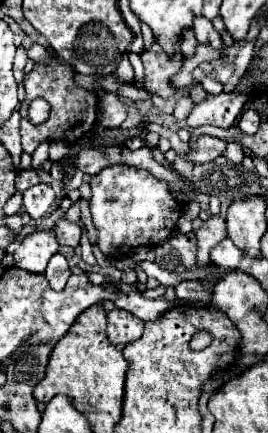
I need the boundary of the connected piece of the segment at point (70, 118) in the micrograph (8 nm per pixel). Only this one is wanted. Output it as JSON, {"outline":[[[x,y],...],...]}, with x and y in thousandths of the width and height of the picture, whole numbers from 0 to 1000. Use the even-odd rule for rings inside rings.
{"outline":[[[194,134],[194,143],[179,152],[134,148],[127,162],[112,171],[97,171],[90,199],[97,199],[97,231],[75,245],[75,263],[82,263],[75,309],[82,309],[90,351],[127,351],[157,323],[172,323],[172,328],[187,328],[187,323],[276,328],[276,323],[306,319],[358,286],[366,226],[351,212],[313,208],[276,194],[276,162],[254,148],[239,148],[209,134]],[[127,226],[164,226],[187,240],[187,268],[157,286],[119,286],[104,273],[104,245],[119,240]]]}

